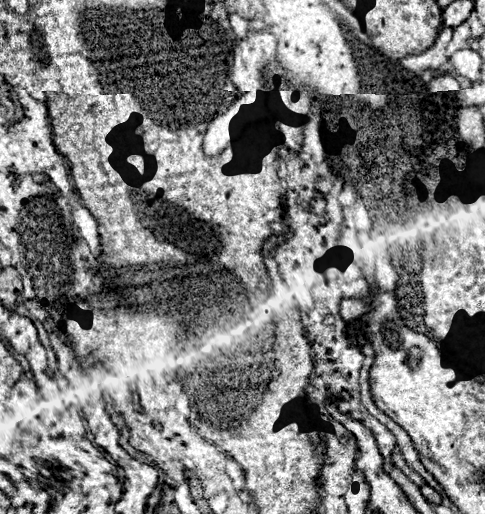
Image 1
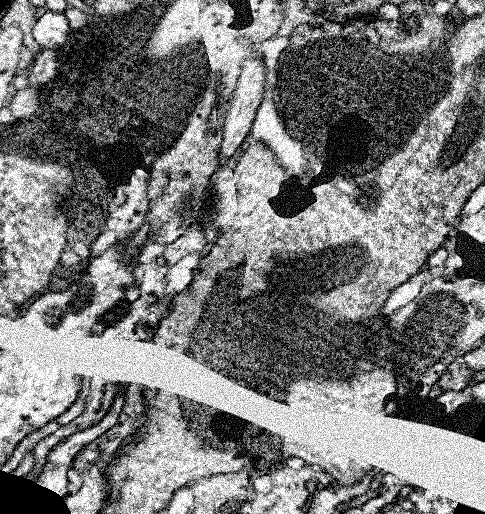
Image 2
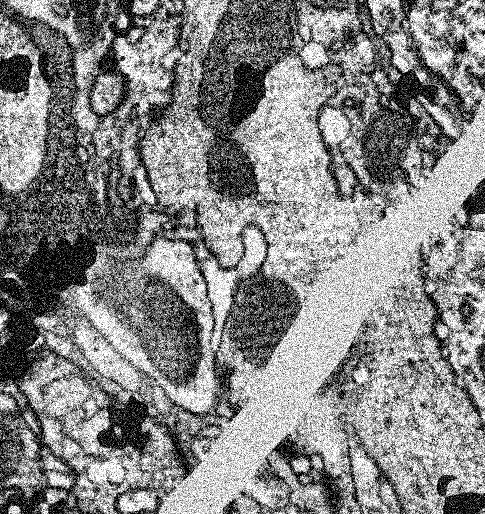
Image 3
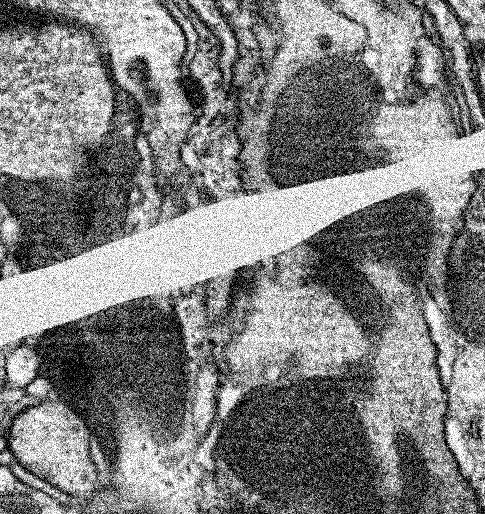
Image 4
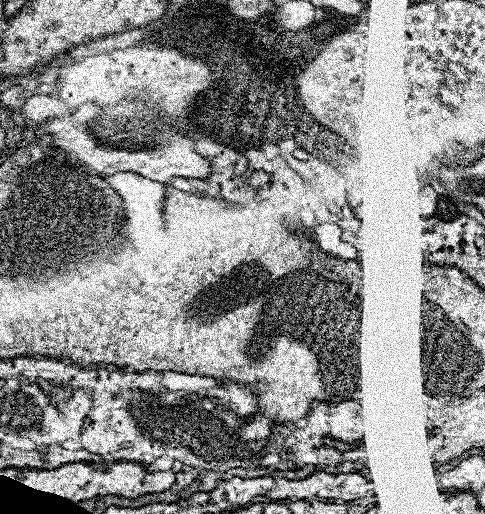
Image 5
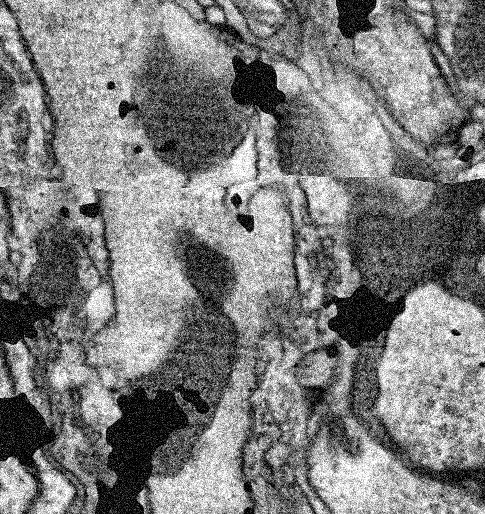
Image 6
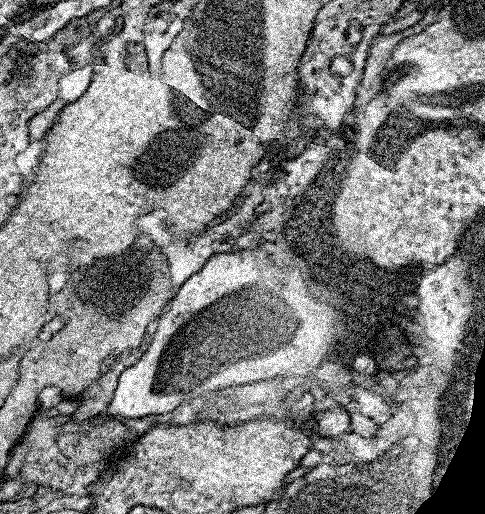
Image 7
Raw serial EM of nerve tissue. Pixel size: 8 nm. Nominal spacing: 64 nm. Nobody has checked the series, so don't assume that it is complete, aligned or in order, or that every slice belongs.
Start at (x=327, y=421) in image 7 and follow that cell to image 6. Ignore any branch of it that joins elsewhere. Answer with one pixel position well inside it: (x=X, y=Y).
(x=471, y=132)

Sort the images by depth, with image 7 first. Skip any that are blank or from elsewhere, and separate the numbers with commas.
7, 3, 6, 5, 1, 2, 4

